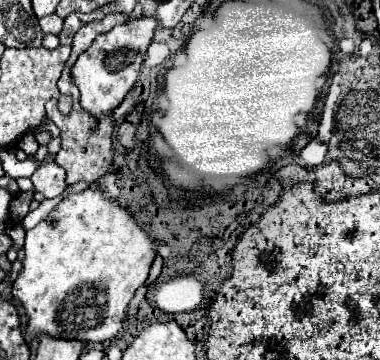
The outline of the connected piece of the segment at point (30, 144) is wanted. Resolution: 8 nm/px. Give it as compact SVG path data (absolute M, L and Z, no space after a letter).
M31 132L31 134L25 134L25 136L17 142L17 146L19 146L21 150L25 150L29 156L33 156L33 154L37 152L37 148L39 148L39 144L37 144L37 140L35 140L33 132Z

